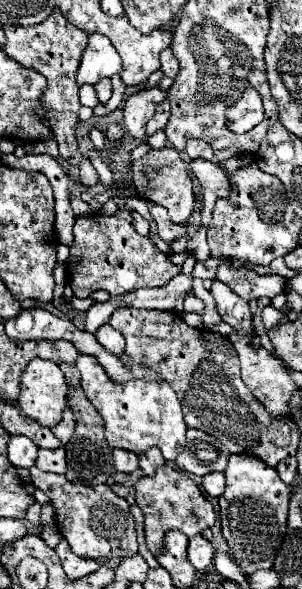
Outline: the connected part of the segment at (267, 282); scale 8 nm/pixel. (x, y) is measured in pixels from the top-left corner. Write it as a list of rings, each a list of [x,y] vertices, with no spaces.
[[[220,264],[216,278],[230,286],[244,300],[274,298],[286,290],[282,276],[258,276],[248,268],[232,268],[228,264]]]

